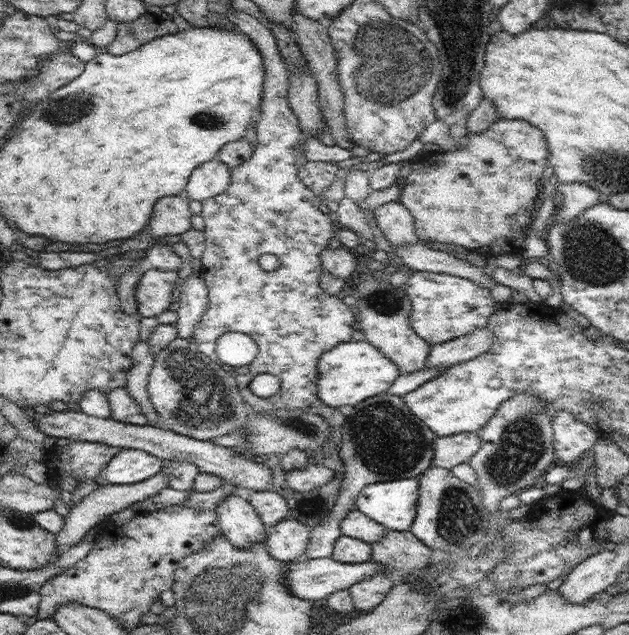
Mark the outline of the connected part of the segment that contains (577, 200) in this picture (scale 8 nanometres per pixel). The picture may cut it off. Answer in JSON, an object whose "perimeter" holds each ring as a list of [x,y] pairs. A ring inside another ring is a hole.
{"perimeter":[[[559,183],[557,189],[563,193],[561,209],[556,209],[555,219],[568,220],[585,211],[585,208],[601,201],[597,189],[593,189],[584,183]]]}

